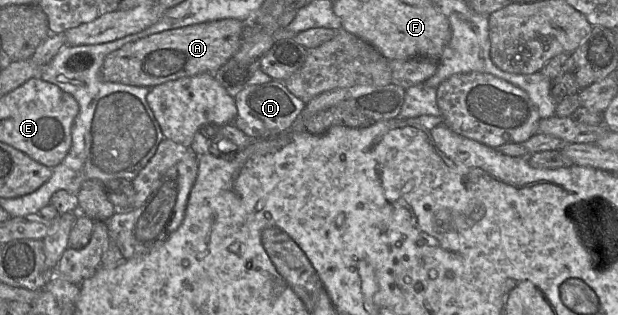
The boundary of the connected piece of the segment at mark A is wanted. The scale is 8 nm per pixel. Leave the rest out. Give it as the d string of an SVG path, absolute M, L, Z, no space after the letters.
M221 19L163 31L127 43L103 62L104 81L152 88L182 77L215 74L239 49L247 21Z

